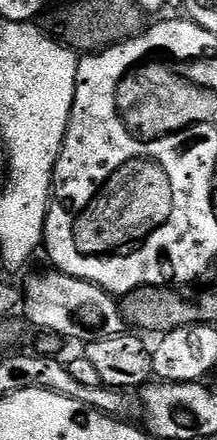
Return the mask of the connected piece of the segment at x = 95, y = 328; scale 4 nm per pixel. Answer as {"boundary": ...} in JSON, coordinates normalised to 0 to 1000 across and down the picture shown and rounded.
{"boundary":[[[272,616],[235,618],[157,623],[115,643],[111,666],[101,657],[101,702],[111,693],[115,707],[129,709],[120,730],[134,741],[171,739],[175,745],[203,748],[184,752],[226,752],[286,770],[290,766],[318,766],[332,775],[369,775],[364,780],[447,775],[475,766],[521,766],[576,755],[581,732],[567,716],[553,714],[553,684],[521,668],[410,639],[327,630]]]}

